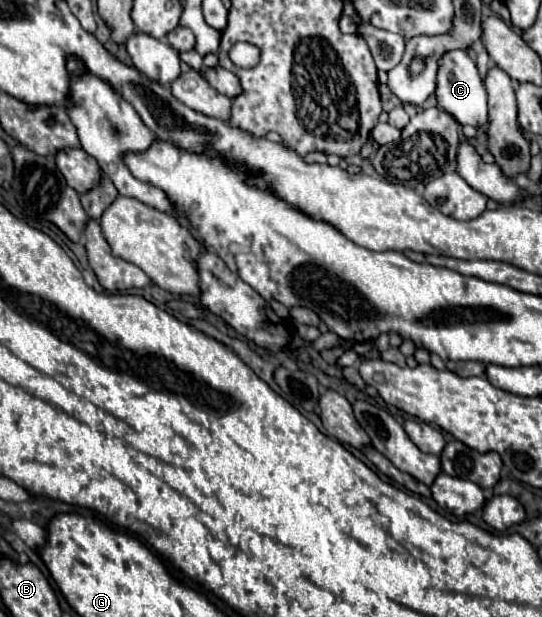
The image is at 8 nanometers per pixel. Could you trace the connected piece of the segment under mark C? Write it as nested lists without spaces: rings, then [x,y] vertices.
[[[454,49],[452,53],[444,53],[438,65],[436,77],[436,101],[446,113],[450,113],[460,125],[474,125],[484,127],[488,123],[488,105],[486,105],[486,89],[478,75],[476,61],[462,49]]]

